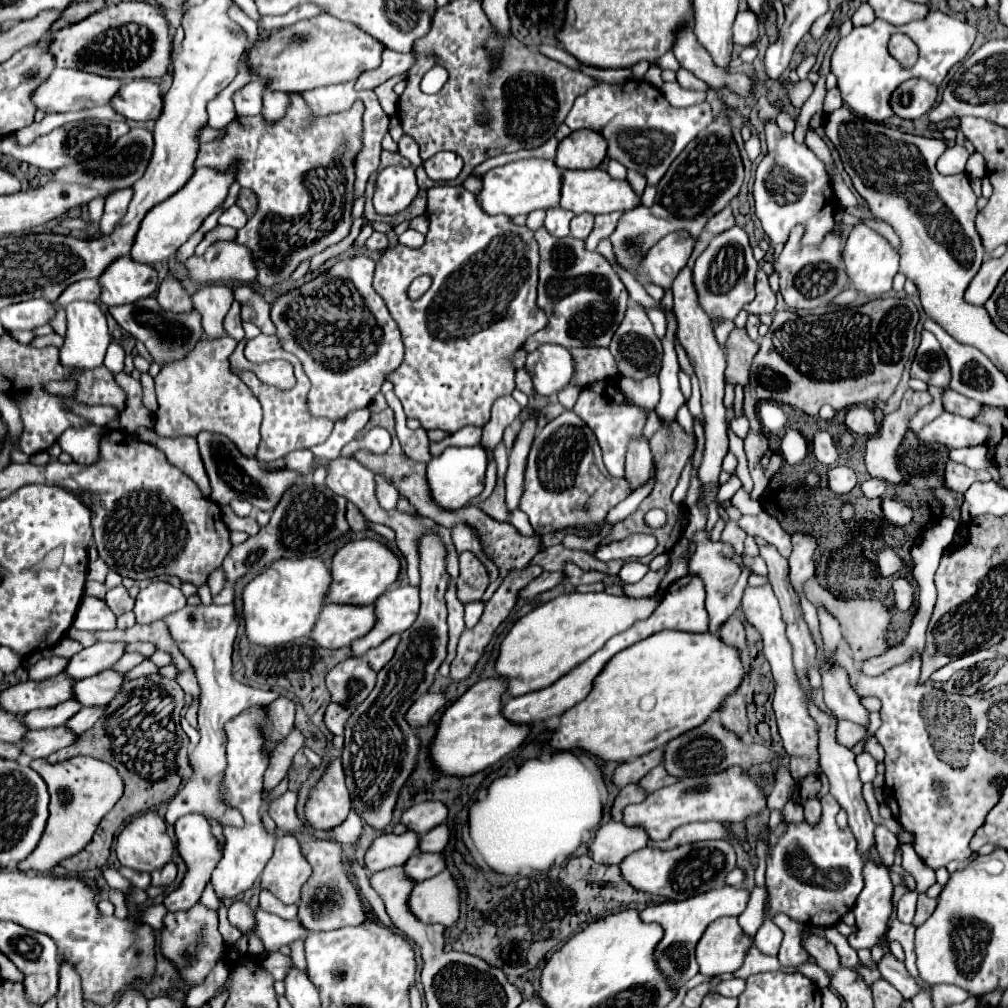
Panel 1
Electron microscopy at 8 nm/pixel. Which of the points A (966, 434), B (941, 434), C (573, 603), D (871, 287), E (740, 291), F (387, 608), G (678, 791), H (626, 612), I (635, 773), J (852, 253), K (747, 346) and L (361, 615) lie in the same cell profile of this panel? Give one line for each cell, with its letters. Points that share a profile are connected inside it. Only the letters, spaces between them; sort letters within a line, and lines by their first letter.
A B
C H
D J
E
F
G
I
K
L

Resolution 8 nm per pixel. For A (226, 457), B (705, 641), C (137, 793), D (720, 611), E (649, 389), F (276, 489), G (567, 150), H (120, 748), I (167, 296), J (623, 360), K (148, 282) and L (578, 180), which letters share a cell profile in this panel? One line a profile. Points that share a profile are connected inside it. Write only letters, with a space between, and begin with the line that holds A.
A F
B
C H
D
E
G
I
J
K
L

